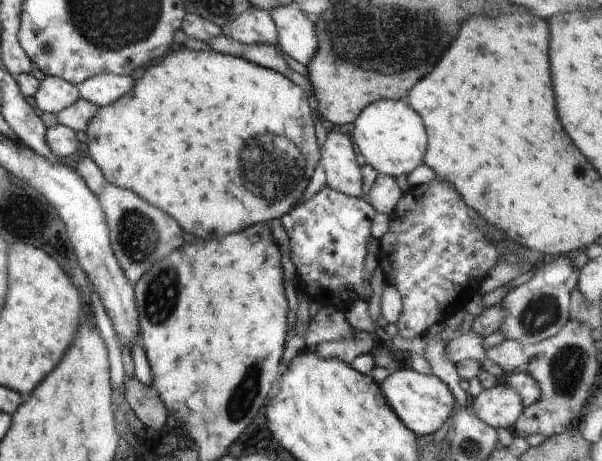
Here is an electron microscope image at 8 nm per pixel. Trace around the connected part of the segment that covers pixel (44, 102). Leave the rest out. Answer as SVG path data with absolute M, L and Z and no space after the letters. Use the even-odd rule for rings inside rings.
M46 76L34 95L36 106L43 112L58 114L79 99L77 87L59 76Z

